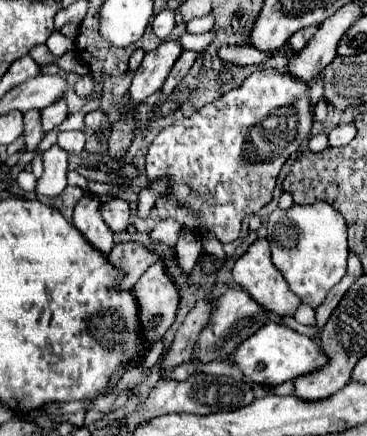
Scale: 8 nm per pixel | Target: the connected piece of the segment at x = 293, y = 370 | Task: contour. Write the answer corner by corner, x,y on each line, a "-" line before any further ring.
267,322
263,328
259,328
251,338
245,338
229,356
227,360
237,366
247,378
251,378
257,384
263,386
277,386
287,380
295,380
297,376
303,376
311,370
317,370
327,362
325,354
321,352
319,344
313,342
309,336
303,336
281,322

